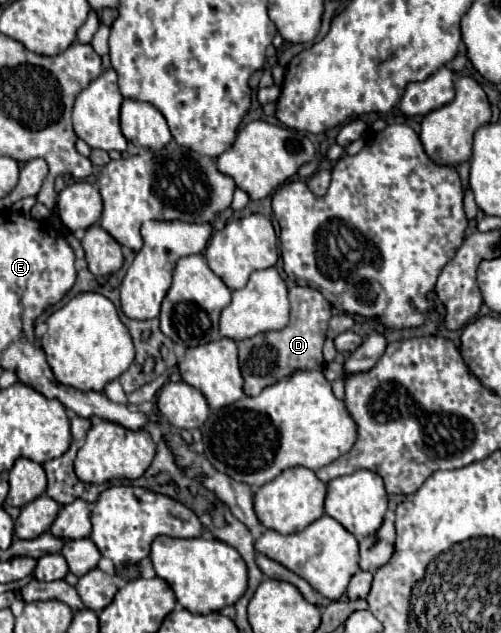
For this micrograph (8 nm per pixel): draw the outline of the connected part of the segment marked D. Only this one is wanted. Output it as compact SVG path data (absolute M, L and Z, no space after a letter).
M290 287L290 323L280 331L266 331L238 343L240 371L244 377L244 393L258 395L264 387L282 381L298 369L324 369L322 345L326 339L328 321L332 317L332 307L328 299L312 287Z

